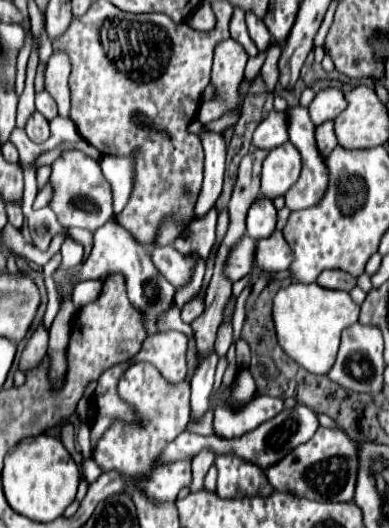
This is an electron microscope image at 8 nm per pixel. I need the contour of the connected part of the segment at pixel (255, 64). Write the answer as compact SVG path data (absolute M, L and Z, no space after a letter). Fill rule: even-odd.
M258 53L256 57L248 59L248 65L246 65L246 73L244 73L244 77L246 77L246 79L254 79L254 77L260 73L262 63L264 63L264 53Z

